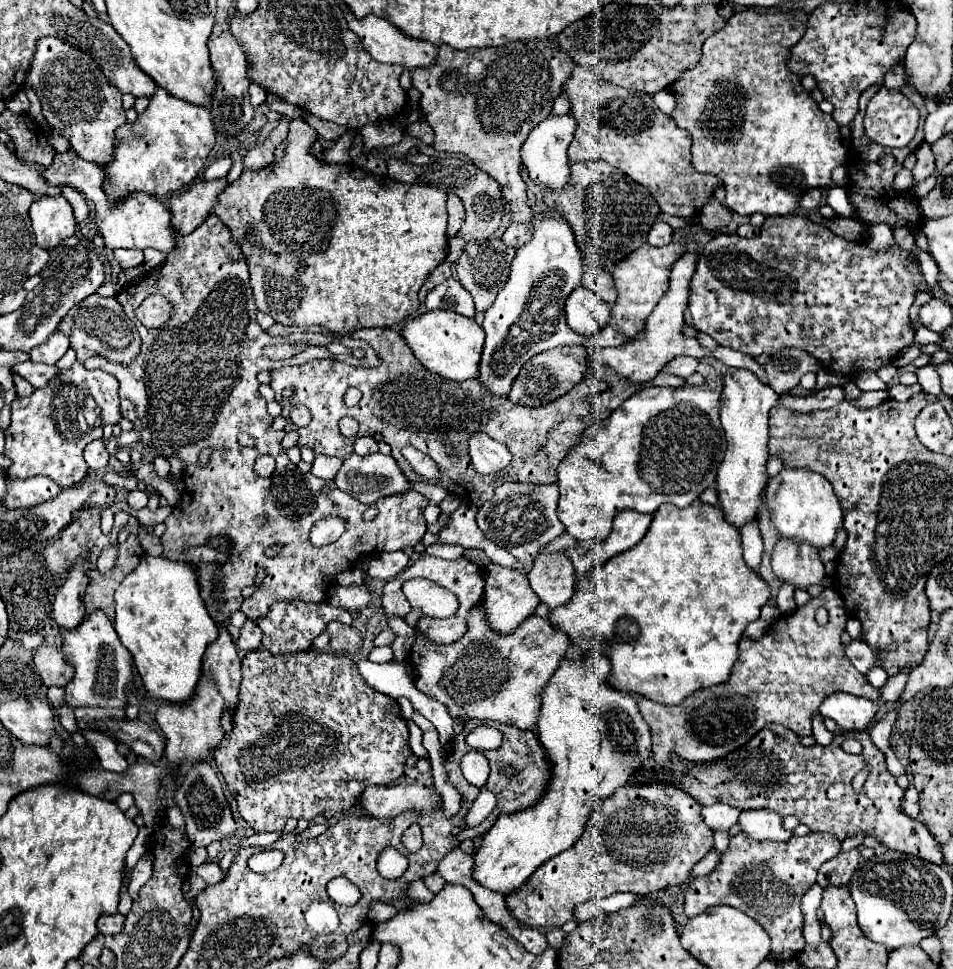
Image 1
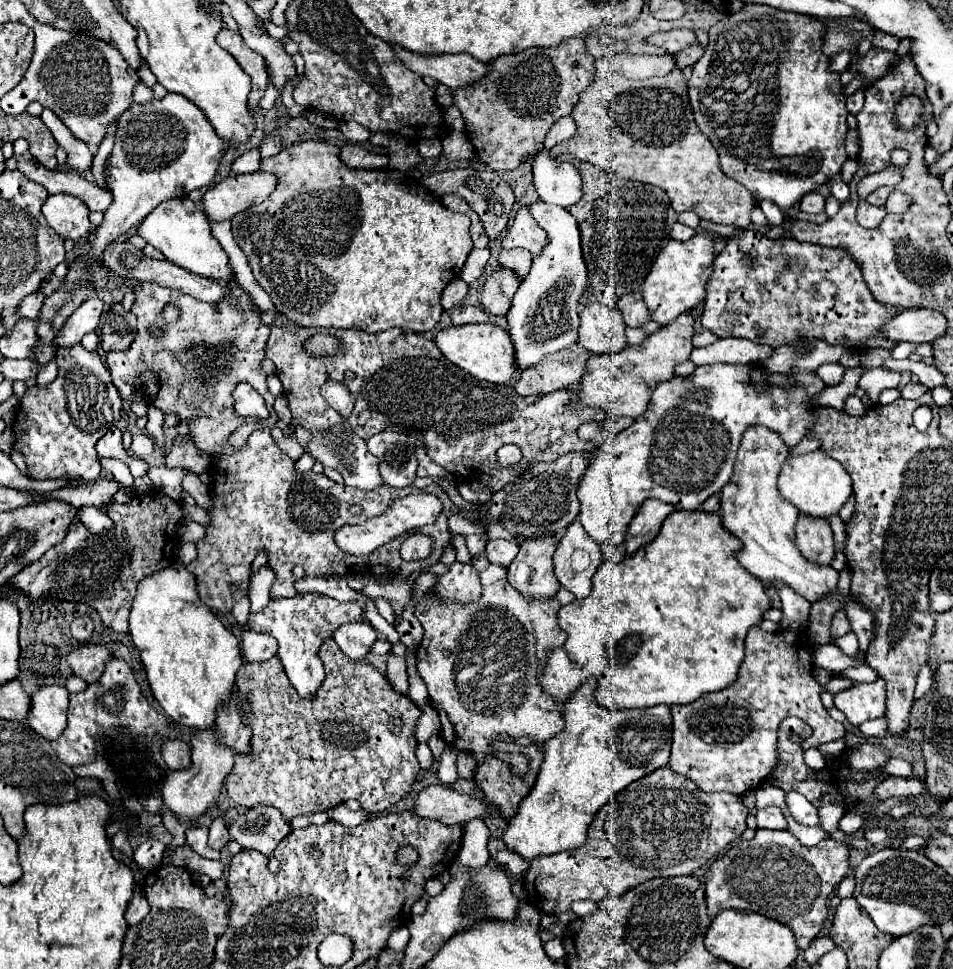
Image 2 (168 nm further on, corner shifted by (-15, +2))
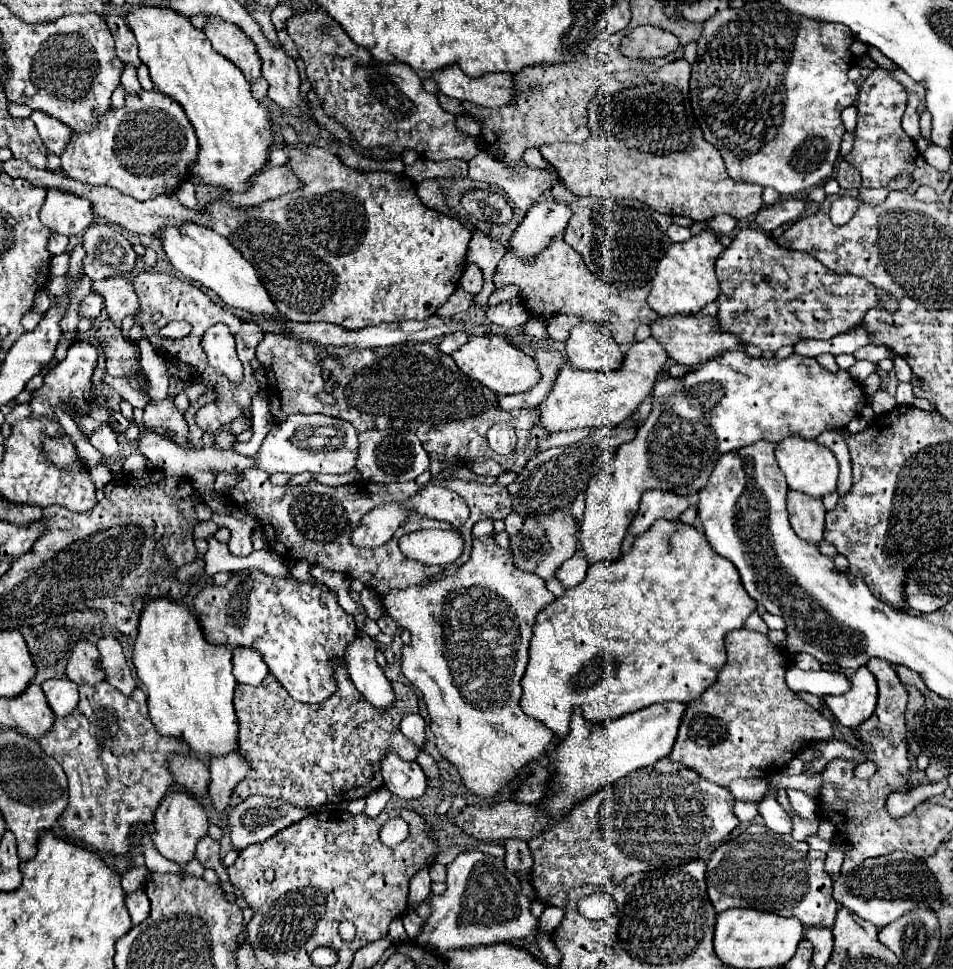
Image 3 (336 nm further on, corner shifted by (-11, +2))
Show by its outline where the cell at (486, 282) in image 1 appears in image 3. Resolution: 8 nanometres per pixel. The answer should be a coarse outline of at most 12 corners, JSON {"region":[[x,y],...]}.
{"region":[[519,297],[495,308],[487,306],[487,318],[505,328],[527,322]]}

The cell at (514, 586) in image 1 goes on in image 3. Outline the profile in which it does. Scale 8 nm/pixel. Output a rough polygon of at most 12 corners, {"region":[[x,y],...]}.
{"region":[[569,510],[527,516],[515,566],[549,580],[577,550]]}

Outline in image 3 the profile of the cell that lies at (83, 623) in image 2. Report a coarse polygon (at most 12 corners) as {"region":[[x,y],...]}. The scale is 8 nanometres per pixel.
{"region":[[79,642],[67,678],[95,686],[105,680],[95,644]]}

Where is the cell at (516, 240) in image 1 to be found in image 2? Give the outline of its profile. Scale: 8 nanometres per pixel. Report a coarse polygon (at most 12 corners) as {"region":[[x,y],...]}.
{"region":[[525,248],[501,250],[499,264],[525,278],[531,252]]}

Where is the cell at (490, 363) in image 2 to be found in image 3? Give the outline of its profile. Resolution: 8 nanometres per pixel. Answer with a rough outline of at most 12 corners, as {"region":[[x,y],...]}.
{"region":[[495,336],[453,354],[467,376],[501,394],[541,378],[535,360]]}

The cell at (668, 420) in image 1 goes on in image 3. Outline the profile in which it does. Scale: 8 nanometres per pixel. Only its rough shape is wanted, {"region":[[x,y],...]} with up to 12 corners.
{"region":[[721,352],[653,388],[587,488],[579,548],[615,562],[649,488],[721,454],[845,428],[867,404],[815,358]]}

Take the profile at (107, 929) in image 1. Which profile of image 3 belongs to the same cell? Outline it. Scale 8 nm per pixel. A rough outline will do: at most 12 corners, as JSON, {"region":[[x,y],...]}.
{"region":[[145,890],[127,894],[133,926],[149,916],[149,898]]}

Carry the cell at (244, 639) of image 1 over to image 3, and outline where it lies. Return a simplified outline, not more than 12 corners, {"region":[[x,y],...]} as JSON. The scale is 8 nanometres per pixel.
{"region":[[253,648],[233,650],[233,676],[259,686],[269,668]]}

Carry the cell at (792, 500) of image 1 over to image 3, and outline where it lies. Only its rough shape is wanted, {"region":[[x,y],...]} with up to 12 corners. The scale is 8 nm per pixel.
{"region":[[801,436],[775,444],[789,488],[823,498],[839,464],[827,446]]}

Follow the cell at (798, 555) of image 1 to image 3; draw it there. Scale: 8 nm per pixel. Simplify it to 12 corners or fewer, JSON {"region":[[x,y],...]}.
{"region":[[787,492],[795,534],[819,544],[825,530],[823,500]]}

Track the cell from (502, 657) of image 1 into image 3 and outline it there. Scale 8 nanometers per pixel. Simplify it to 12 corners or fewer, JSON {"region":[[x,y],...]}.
{"region":[[495,534],[381,596],[443,758],[497,796],[553,742],[519,708],[555,598]]}

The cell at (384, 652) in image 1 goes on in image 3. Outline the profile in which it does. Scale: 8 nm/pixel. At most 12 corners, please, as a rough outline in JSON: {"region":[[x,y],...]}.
{"region":[[367,588],[361,592],[361,602],[371,620],[383,616],[383,606],[377,592]]}

